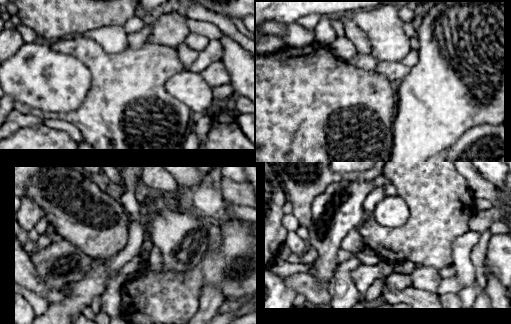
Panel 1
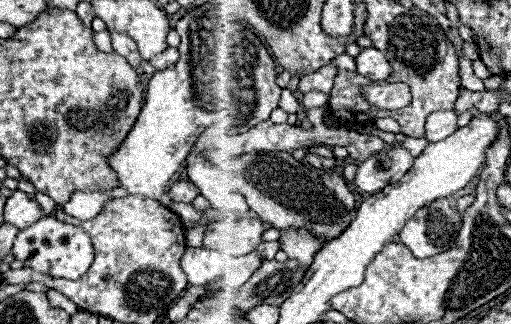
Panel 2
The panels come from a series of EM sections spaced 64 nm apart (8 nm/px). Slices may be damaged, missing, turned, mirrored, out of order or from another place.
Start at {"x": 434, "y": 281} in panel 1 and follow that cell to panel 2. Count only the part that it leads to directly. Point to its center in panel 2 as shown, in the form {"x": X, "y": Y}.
{"x": 440, "y": 125}

